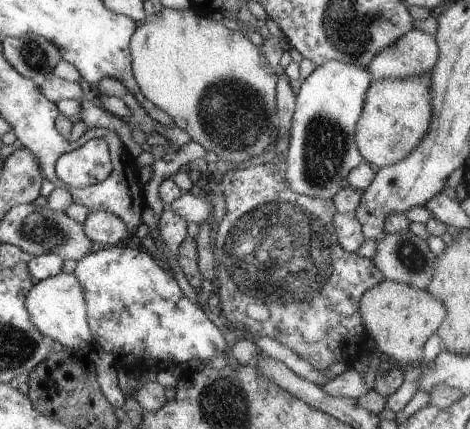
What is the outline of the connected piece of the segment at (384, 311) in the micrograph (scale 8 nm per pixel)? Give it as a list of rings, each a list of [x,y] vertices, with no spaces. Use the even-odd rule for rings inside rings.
[[[384,279],[360,297],[359,312],[366,334],[376,341],[375,352],[397,366],[421,365],[426,340],[437,332],[447,308],[426,289]]]

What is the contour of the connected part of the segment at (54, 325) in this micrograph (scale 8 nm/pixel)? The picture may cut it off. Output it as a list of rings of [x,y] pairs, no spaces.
[[[58,273],[35,283],[26,295],[25,305],[32,322],[46,338],[58,341],[66,348],[89,349],[93,336],[87,321],[87,304],[84,289],[74,273]]]

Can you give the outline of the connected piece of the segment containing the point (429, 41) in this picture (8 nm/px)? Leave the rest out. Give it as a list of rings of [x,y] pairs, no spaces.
[[[410,29],[394,46],[381,50],[366,67],[374,81],[405,79],[430,73],[438,57],[435,36]]]

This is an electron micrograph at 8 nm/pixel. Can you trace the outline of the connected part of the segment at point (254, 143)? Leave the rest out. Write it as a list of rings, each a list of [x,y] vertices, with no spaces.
[[[195,8],[162,9],[138,25],[130,41],[132,74],[142,94],[169,114],[175,126],[187,132],[206,152],[215,152],[222,164],[250,160],[262,154],[279,134],[276,113],[277,70],[243,32],[234,32]]]

